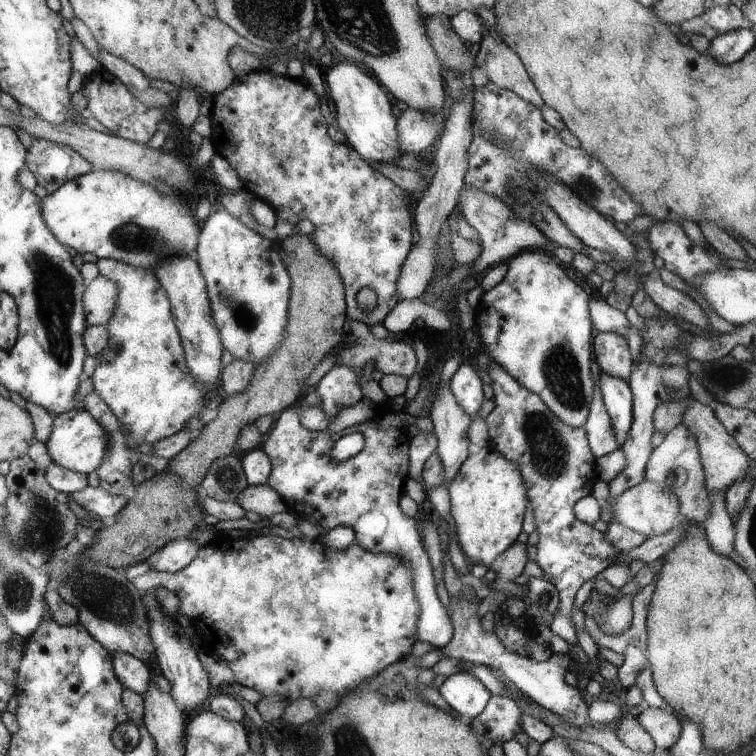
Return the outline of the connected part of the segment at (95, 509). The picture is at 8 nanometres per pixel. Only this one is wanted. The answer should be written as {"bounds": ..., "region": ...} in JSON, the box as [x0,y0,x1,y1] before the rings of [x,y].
{"bounds":[69,486,129,518],"region":[[[87,486],[82,491],[69,495],[86,511],[100,518],[118,515],[126,507],[129,498],[124,495],[106,493],[106,490],[103,490],[100,486],[98,488]]]}

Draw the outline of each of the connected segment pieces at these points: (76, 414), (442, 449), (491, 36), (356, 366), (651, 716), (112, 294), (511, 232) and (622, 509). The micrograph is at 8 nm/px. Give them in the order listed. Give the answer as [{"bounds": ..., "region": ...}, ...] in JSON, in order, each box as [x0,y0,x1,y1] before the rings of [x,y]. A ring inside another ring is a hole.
[{"bounds":[45,410,111,476],"region":[[[72,410],[57,415],[53,420],[52,431],[50,440],[45,444],[53,462],[76,473],[88,476],[99,469],[100,464],[107,457],[108,450],[111,449],[111,438],[107,434],[107,428],[104,428],[99,420],[86,410]]]},{"bounds":[430,383,472,488],"region":[[[448,383],[438,385],[435,397],[430,418],[433,420],[433,434],[437,439],[436,453],[444,468],[444,485],[448,488],[469,456],[468,430],[472,419],[454,399]]]},{"bounds":[475,29,544,108],"region":[[[488,29],[485,32],[479,51],[475,55],[475,66],[484,69],[489,83],[514,91],[516,95],[542,108],[544,102],[528,78],[519,56],[499,38],[498,32]]]},{"bounds":[332,322,418,380],"region":[[[351,322],[351,333],[358,338],[352,346],[341,347],[334,351],[332,355],[336,359],[336,365],[351,367],[353,370],[360,371],[364,369],[367,362],[372,362],[374,368],[383,375],[397,375],[407,380],[415,376],[418,360],[411,346],[404,342],[388,342],[385,339],[377,339],[371,332],[370,327],[366,327],[362,322]]]},{"bounds":[638,706,682,751],"region":[[[645,706],[638,720],[644,730],[655,740],[655,746],[660,750],[670,751],[680,739],[682,730],[679,718],[664,710],[663,706]]]},{"bounds":[86,275,119,327],"region":[[[99,275],[86,284],[87,327],[105,326],[115,314],[119,299],[119,286],[111,279]]]},{"bounds":[458,186,556,279],"region":[[[463,186],[458,205],[460,205],[464,219],[480,235],[478,243],[482,248],[482,253],[474,261],[476,263],[472,273],[472,276],[477,279],[489,270],[488,266],[508,262],[523,251],[553,252],[556,248],[556,244],[552,243],[534,224],[519,218],[506,204],[488,194]]]},{"bounds":[611,480,683,538],"region":[[[646,480],[617,495],[611,508],[613,523],[641,533],[646,538],[664,535],[683,522],[683,517],[679,512],[679,501],[675,495],[668,488]]]}]

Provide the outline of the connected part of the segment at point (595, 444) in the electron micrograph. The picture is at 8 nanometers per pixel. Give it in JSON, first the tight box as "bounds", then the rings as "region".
{"bounds":[583,364,621,458],"region":[[[598,364],[592,368],[595,372],[595,390],[593,402],[590,407],[590,417],[587,419],[587,425],[583,430],[587,432],[587,442],[590,450],[600,458],[602,455],[608,455],[618,451],[621,447],[618,445],[613,425],[606,411],[602,394],[600,393],[599,379],[603,374]]]}

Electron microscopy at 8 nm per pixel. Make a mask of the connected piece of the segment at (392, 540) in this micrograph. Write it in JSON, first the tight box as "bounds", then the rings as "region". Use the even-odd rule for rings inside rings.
{"bounds":[262,397,453,650],"region":[[[388,397],[381,405],[376,404],[376,413],[368,421],[337,434],[329,434],[328,430],[309,431],[300,424],[298,407],[284,410],[283,414],[276,416],[262,446],[274,468],[268,485],[283,496],[290,513],[296,517],[311,523],[316,520],[327,531],[338,526],[352,528],[356,533],[355,542],[364,551],[399,555],[400,559],[407,560],[414,571],[413,586],[419,606],[416,636],[418,640],[444,650],[452,638],[452,630],[448,628],[453,626],[450,624],[451,616],[436,594],[434,572],[428,554],[422,548],[418,524],[414,517],[408,518],[398,506],[404,474],[408,474],[409,439],[400,428],[378,429],[374,425],[375,418],[386,412],[386,403],[391,399]],[[353,433],[362,434],[365,441],[363,450],[348,461],[331,464],[329,453],[332,446],[340,438]]]}

